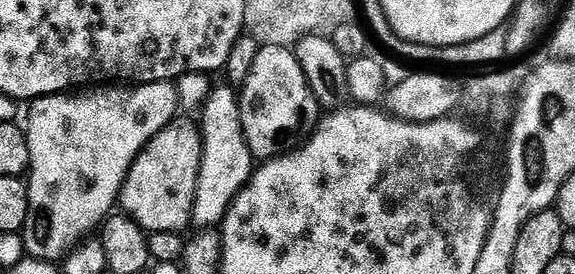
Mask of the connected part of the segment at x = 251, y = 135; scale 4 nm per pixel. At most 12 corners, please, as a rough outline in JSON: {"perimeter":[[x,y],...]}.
{"perimeter":[[262,45],[240,87],[254,159],[297,149],[317,98],[288,46]]}

